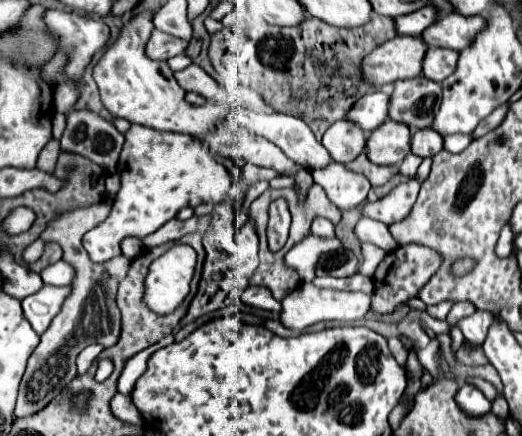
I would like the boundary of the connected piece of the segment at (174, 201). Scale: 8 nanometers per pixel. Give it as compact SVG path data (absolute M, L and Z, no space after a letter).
M133 124L125 134L119 174L123 174L121 190L115 196L109 218L83 236L83 246L93 262L105 262L117 256L121 252L119 244L125 236L145 238L157 232L165 222L173 220L181 208L223 202L231 186L231 174L227 168L217 164L209 148L201 146L195 136L153 132L153 128L141 128L141 124Z

